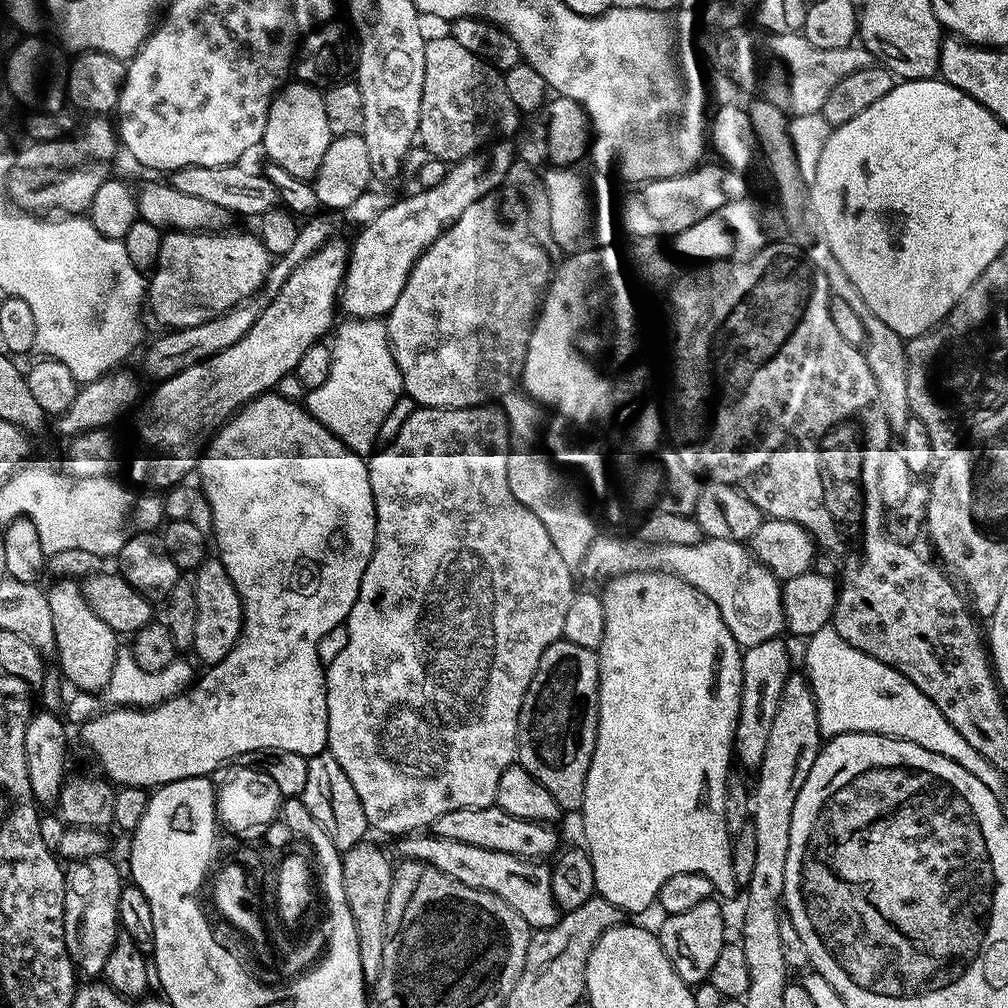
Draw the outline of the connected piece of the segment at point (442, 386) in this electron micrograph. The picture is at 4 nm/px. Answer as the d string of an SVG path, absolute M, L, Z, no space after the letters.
M491 195L474 202L474 206L469 206L462 213L462 218L458 218L445 232L440 233L439 238L416 259L415 266L406 278L406 284L402 286L402 294L398 294L398 302L394 302L394 306L387 314L388 346L393 352L398 370L401 371L401 380L404 383L403 395L409 396L421 408L465 408L479 404L492 404L517 387L520 372L524 369L530 334L536 324L540 305L544 303L544 294L548 291L554 263L546 250L542 250L528 233L526 212L524 210L500 212L500 204L496 199L495 195Z

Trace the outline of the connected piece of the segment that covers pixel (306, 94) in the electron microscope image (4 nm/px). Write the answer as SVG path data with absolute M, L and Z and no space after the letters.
M288 82L281 87L268 107L266 130L262 149L273 164L282 166L286 174L294 174L299 180L312 180L318 166L322 166L322 157L326 155L326 146L334 139L330 125L326 123L324 94L319 87L303 82Z

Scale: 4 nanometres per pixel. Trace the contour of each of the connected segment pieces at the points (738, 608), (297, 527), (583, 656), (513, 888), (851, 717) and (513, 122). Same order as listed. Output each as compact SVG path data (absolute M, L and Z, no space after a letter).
M600 534L592 541L590 550L586 550L582 562L578 565L578 572L588 580L600 580L599 582L607 582L613 576L629 576L632 572L669 572L671 576L682 578L687 584L706 594L706 598L710 598L714 606L718 606L718 614L722 616L722 622L726 622L726 630L734 634L741 649L758 646L758 642L775 640L785 631L780 597L781 581L777 580L769 568L759 564L751 551L738 540L705 539L694 546L662 546L646 544L636 538L623 540L620 536Z
M265 394L255 397L237 412L232 419L225 421L218 431L207 441L202 455L198 460L201 474L199 491L210 502L212 511L211 535L216 536L214 548L218 551L218 559L226 566L226 574L240 595L240 605L244 611L244 625L240 627L240 637L236 644L222 658L222 662L211 665L204 677L197 679L187 692L176 696L155 708L121 708L113 707L112 712L104 712L93 720L83 721L84 729L80 736L88 743L90 751L96 755L100 768L105 777L113 785L125 788L155 789L161 784L169 784L175 780L194 780L208 778L213 775L215 768L220 768L231 756L240 756L243 752L259 753L261 750L277 752L290 750L294 754L306 757L317 756L328 746L328 711L326 710L326 694L324 693L325 665L319 660L318 644L322 636L343 625L347 621L350 610L358 598L358 590L362 586L362 574L366 574L366 566L370 562L372 552L376 549L376 511L374 498L370 490L370 474L363 455L352 452L342 441L316 420L295 400L288 400L277 394Z
M563 638L546 646L542 662L526 690L522 710L518 714L518 734L516 735L516 760L535 780L542 782L554 802L565 813L579 813L586 794L586 774L596 745L598 734L598 706L600 705L600 658L596 652L586 650L586 646L574 646L574 642Z
M408 834L395 841L399 859L417 860L442 870L462 886L474 886L474 890L486 890L502 902L506 902L533 930L549 928L560 920L562 911L551 892L551 874L547 863L523 860L520 856L502 854L498 850L482 850L482 846L470 846L470 842L454 842L454 838L442 838L435 834Z
M825 626L822 630L818 630L813 636L807 637L804 648L804 668L808 678L808 685L812 687L812 693L816 699L816 709L818 710L818 722L820 723L820 735L824 738L833 736L841 736L844 732L873 732L879 736L895 736L897 740L905 740L906 742L914 742L918 746L922 746L926 750L930 750L934 754L945 754L946 746L944 746L944 732L946 733L946 725L944 723L944 715L942 710L938 710L938 706L934 706L934 702L930 702L930 698L926 698L926 694L922 694L922 690L918 690L918 686L914 686L914 682L910 682L898 670L894 670L890 666L886 666L882 662L878 662L878 658L870 658L870 654L862 654L862 650L854 650L854 646L850 646L841 636L836 633L835 628Z
M450 35L446 38L437 38L433 41L424 42L424 73L422 74L422 110L418 118L418 144L428 153L429 157L440 159L445 162L455 162L466 158L470 154L474 154L480 148L484 148L501 138L512 138L522 120L521 113L517 112L514 102L510 102L510 94L506 94L504 77L499 68L495 68L493 64L487 64L482 58L478 58L478 54L470 54L470 50L465 50L458 42L454 42L454 38Z

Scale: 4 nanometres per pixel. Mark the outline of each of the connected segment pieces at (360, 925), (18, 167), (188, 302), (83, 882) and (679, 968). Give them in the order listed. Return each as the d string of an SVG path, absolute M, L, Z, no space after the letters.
M361 842L343 853L342 886L350 906L350 918L354 918L354 930L358 930L358 954L362 958L364 978L374 982L382 970L382 950L386 946L386 906L390 902L394 864L388 861L378 845L368 843Z
M96 114L85 120L88 121L69 135L54 142L25 143L25 148L13 155L8 175L8 199L17 208L33 214L87 213L98 186L110 178L108 171L112 168L116 148L118 152L118 132L107 115Z
M175 230L165 231L162 235L162 246L158 250L158 262L155 268L152 269L150 275L146 280L146 312L149 317L151 315L158 323L161 324L161 329L175 330L177 328L185 328L186 326L198 326L207 320L213 320L215 316L222 315L226 310L230 310L234 306L238 306L244 300L248 300L252 295L260 291L264 284L264 279L268 273L269 268L272 267L273 257L268 255L266 246L262 246L259 235L248 232L178 232Z
M107 855L91 856L85 860L71 861L64 868L64 941L66 950L70 954L72 963L76 965L85 977L96 978L103 973L106 966L106 958L110 958L110 950L114 950L114 942L121 931L118 918L118 898L122 887L120 872L116 864L108 860Z
M716 898L698 902L698 906L685 910L683 914L664 916L658 927L660 945L666 958L670 958L678 978L685 980L689 986L707 981L710 970L714 970L714 962L718 962L718 954L722 954L724 949L724 912L719 902Z

